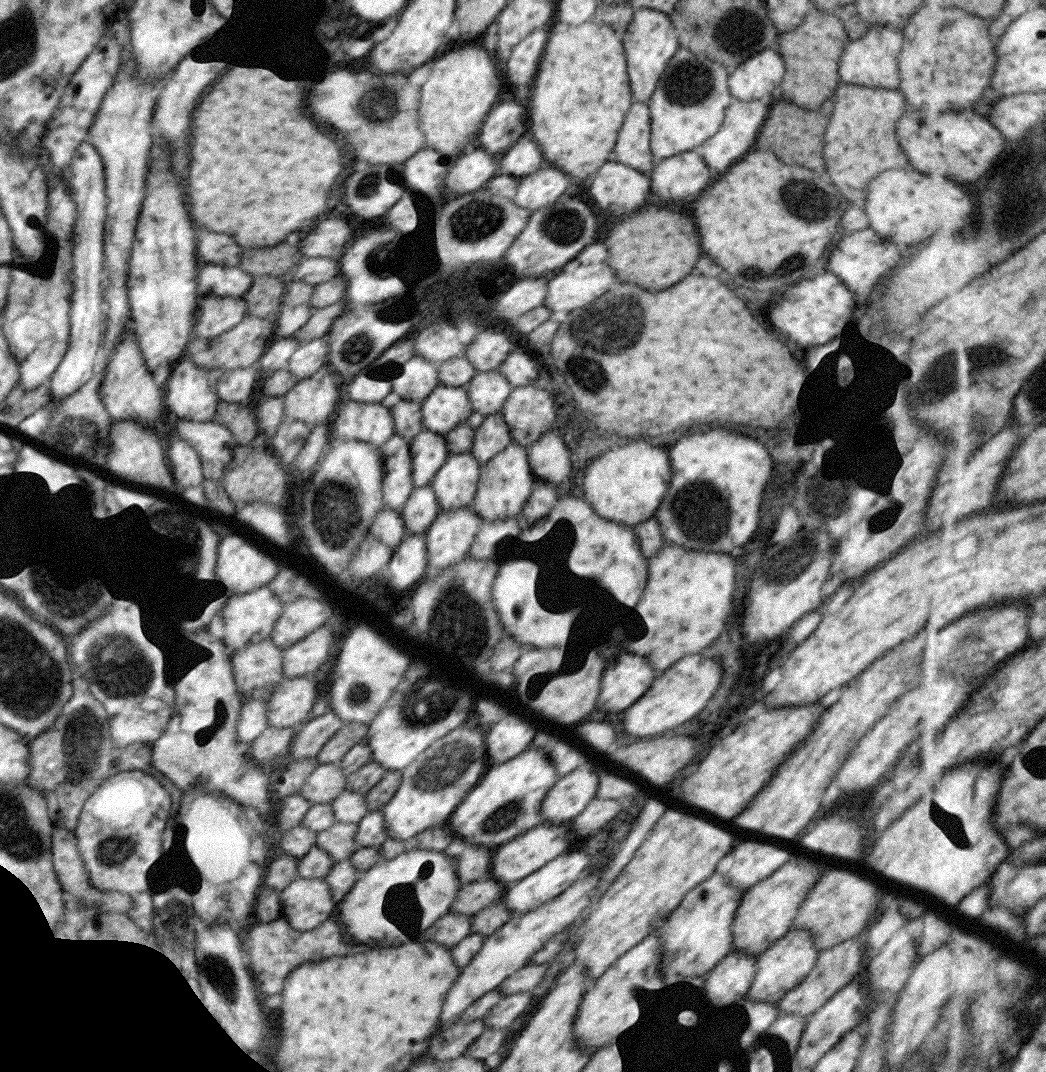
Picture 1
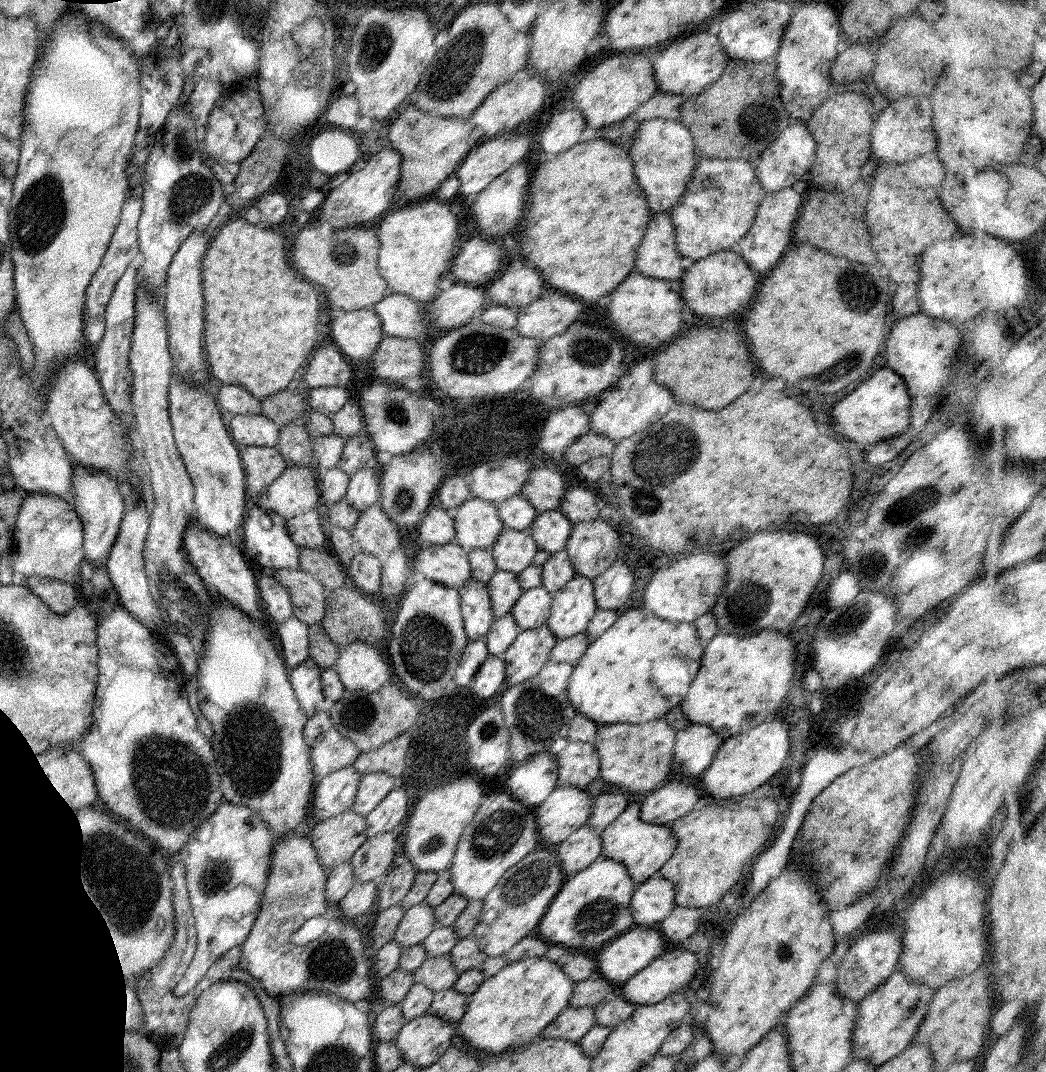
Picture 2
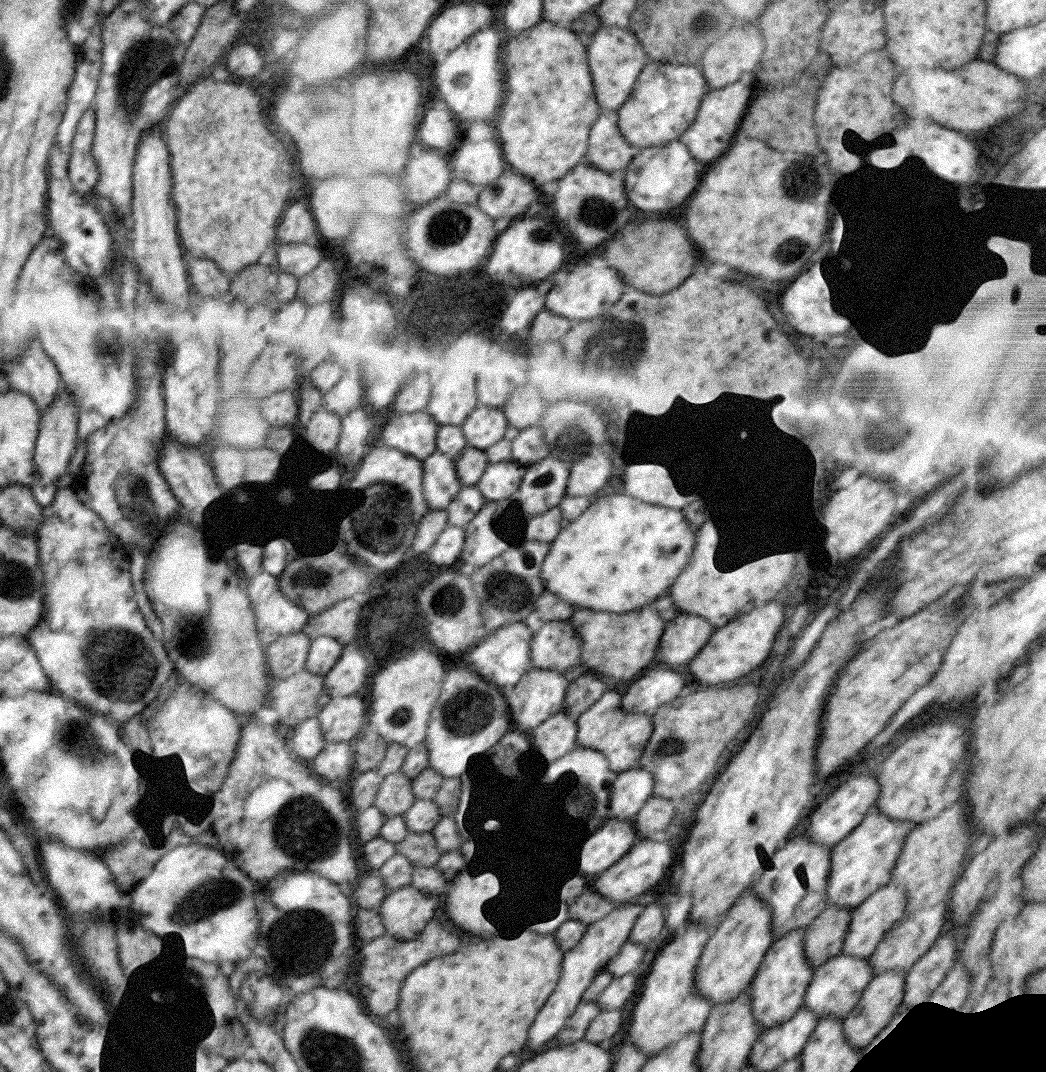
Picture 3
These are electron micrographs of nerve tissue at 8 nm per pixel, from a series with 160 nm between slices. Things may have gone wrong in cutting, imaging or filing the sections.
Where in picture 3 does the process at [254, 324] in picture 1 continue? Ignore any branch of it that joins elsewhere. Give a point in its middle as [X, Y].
[275, 372]

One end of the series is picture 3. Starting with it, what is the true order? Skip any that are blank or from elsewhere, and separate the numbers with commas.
3, 2, 1

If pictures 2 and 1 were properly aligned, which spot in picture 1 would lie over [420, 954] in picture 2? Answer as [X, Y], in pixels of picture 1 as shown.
[336, 813]

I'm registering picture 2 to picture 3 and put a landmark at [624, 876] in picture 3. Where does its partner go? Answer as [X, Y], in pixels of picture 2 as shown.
[660, 977]

